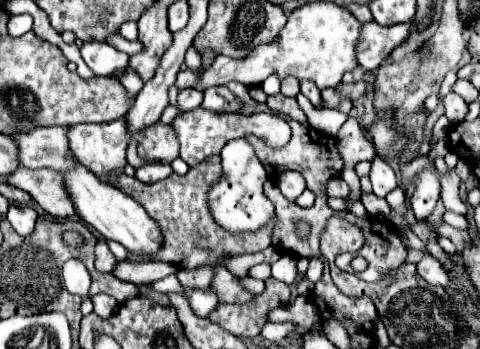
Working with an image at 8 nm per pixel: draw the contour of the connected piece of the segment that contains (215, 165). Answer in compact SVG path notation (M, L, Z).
M210 156L204 162L200 162L198 166L190 168L186 176L178 176L172 174L160 182L154 184L144 184L136 178L128 178L126 174L120 174L118 178L114 178L114 186L120 188L122 192L126 192L128 196L132 196L134 200L138 200L146 212L160 224L162 234L164 234L164 246L160 248L158 256L152 260L162 260L162 262L170 262L178 268L200 268L200 266L214 266L214 278L210 288L218 294L220 302L226 304L246 304L254 298L252 292L248 292L242 284L240 278L234 276L224 264L220 264L222 258L228 258L232 254L246 254L246 252L260 252L264 248L268 248L272 244L272 232L274 226L278 222L278 218L274 216L268 224L264 224L260 230L256 232L224 232L224 228L218 224L216 230L216 220L210 214L208 208L208 190L212 184L218 182L222 174L222 166L220 166L220 156Z

